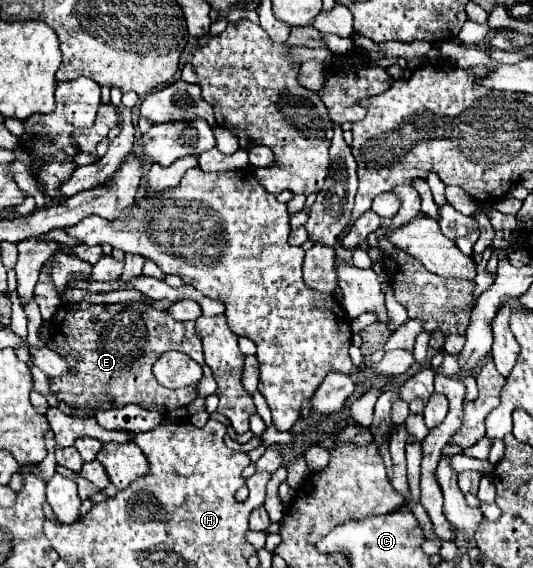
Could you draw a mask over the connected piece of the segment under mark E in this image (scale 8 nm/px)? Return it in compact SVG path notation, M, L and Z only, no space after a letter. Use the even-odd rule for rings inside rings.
M89 301L61 305L49 321L49 333L67 359L69 367L77 373L65 375L51 381L51 389L71 407L89 407L93 411L139 405L143 409L159 411L169 415L173 409L189 405L195 397L209 397L217 385L209 365L203 359L201 339L195 333L193 321L179 323L169 313L157 311L155 307L141 301L125 301L113 305L95 305ZM165 351L181 351L203 367L203 379L197 387L165 389L157 385L153 375L153 363Z

